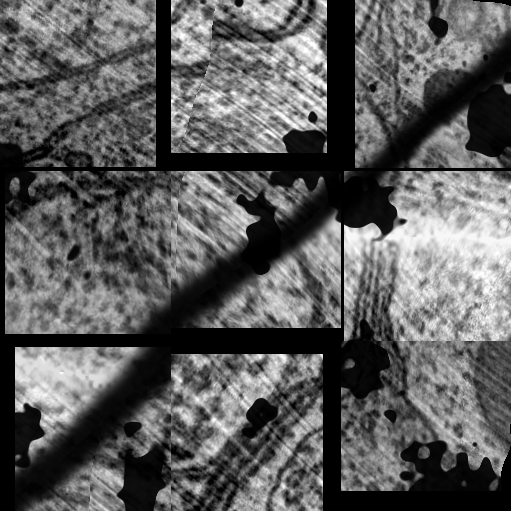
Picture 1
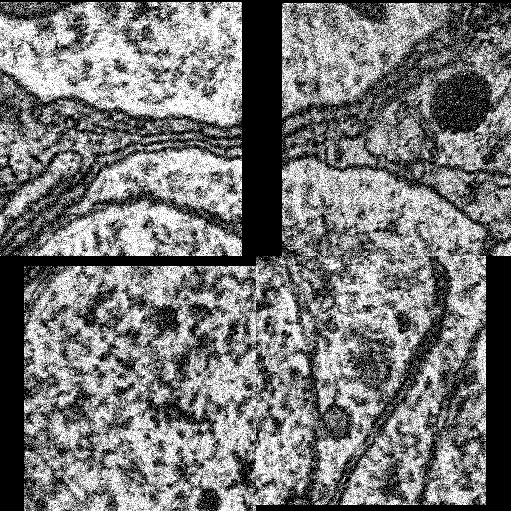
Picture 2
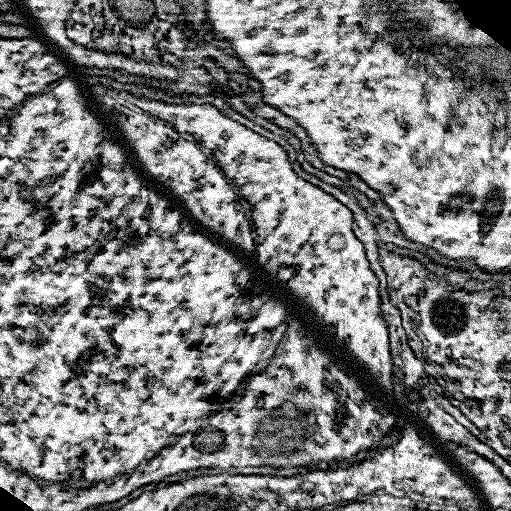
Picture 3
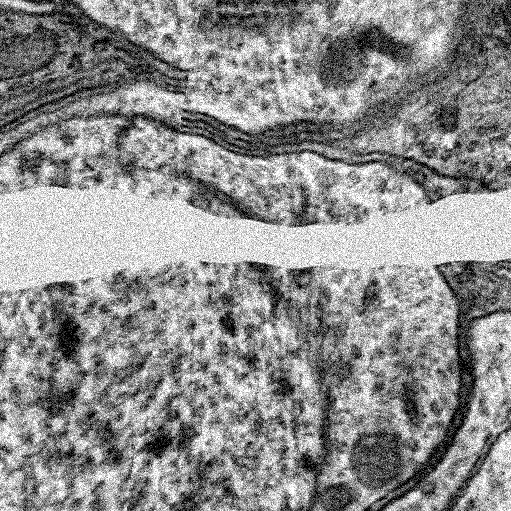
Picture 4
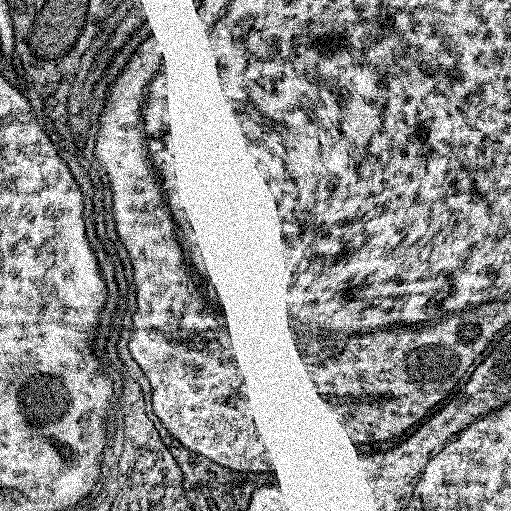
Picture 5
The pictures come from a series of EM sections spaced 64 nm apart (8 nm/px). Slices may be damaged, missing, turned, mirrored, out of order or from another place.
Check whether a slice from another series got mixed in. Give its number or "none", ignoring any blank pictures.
none

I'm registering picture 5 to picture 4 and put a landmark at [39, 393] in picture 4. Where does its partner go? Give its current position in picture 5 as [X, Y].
[371, 7]

